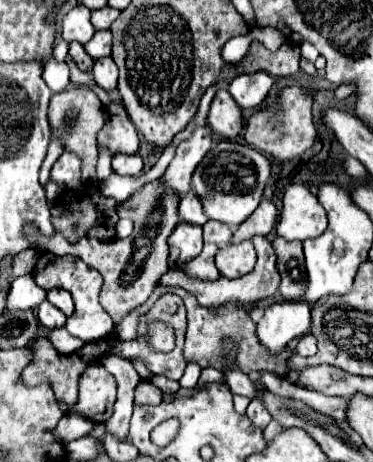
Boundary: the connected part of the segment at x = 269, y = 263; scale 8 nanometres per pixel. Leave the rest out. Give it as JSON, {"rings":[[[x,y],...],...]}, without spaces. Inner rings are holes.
{"rings":[[[254,236],[252,238],[254,246],[256,246],[256,252],[258,252],[258,262],[254,266],[252,272],[248,272],[246,276],[240,276],[236,280],[228,280],[224,276],[220,276],[218,280],[200,280],[200,278],[192,278],[188,276],[182,266],[172,266],[168,268],[166,274],[162,274],[160,278],[160,284],[164,286],[180,286],[184,290],[188,290],[190,294],[194,294],[198,298],[198,302],[206,308],[216,308],[224,302],[232,302],[232,304],[246,304],[246,302],[258,302],[262,298],[268,298],[268,296],[274,296],[276,290],[278,290],[278,284],[280,284],[280,272],[276,268],[276,252],[272,248],[272,242],[266,238],[266,236]]]}

